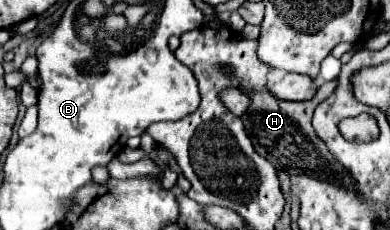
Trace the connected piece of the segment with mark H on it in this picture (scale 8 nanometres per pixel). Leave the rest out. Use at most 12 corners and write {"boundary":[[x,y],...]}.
{"boundary":[[249,94],[245,132],[279,172],[353,188],[311,126],[311,100]]}

